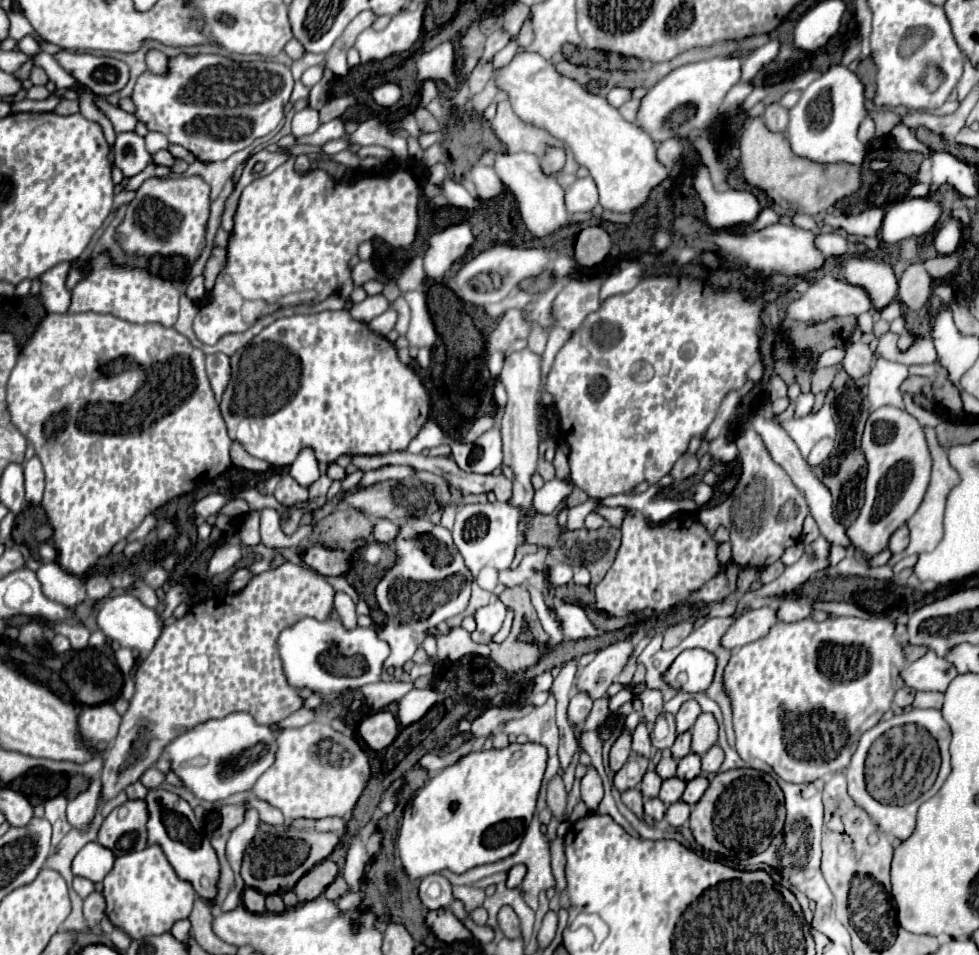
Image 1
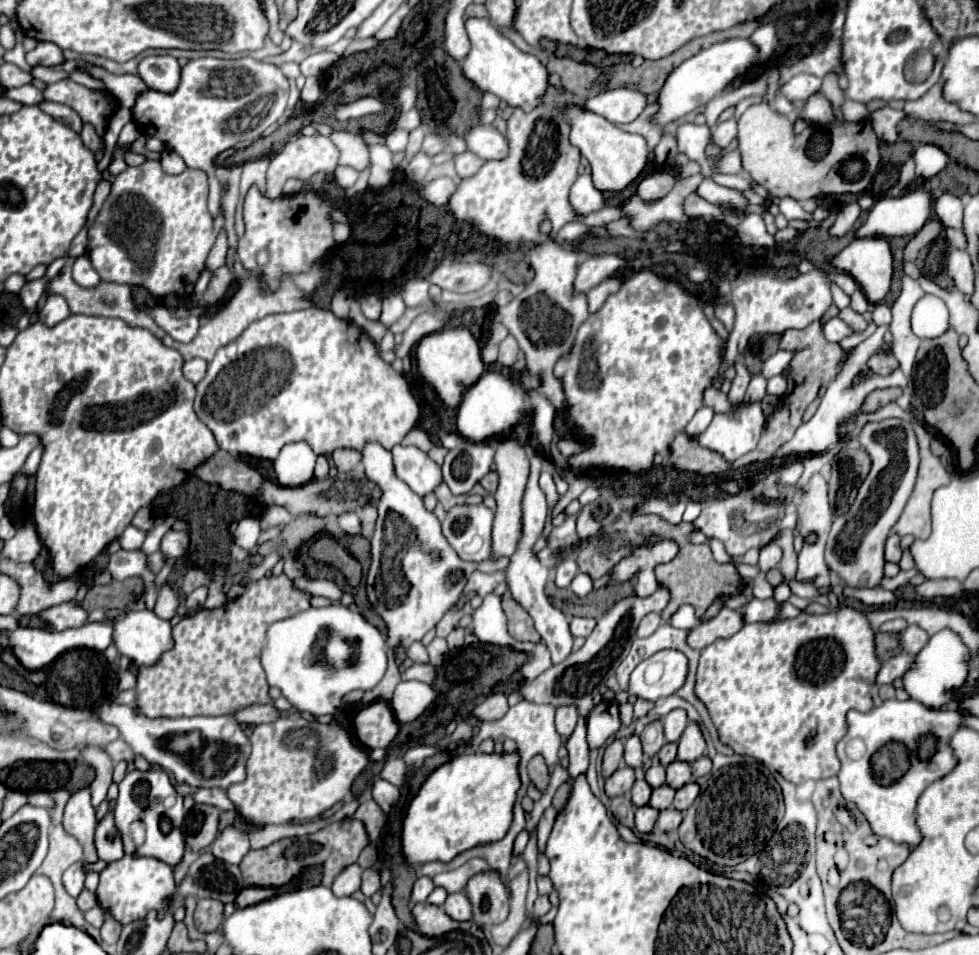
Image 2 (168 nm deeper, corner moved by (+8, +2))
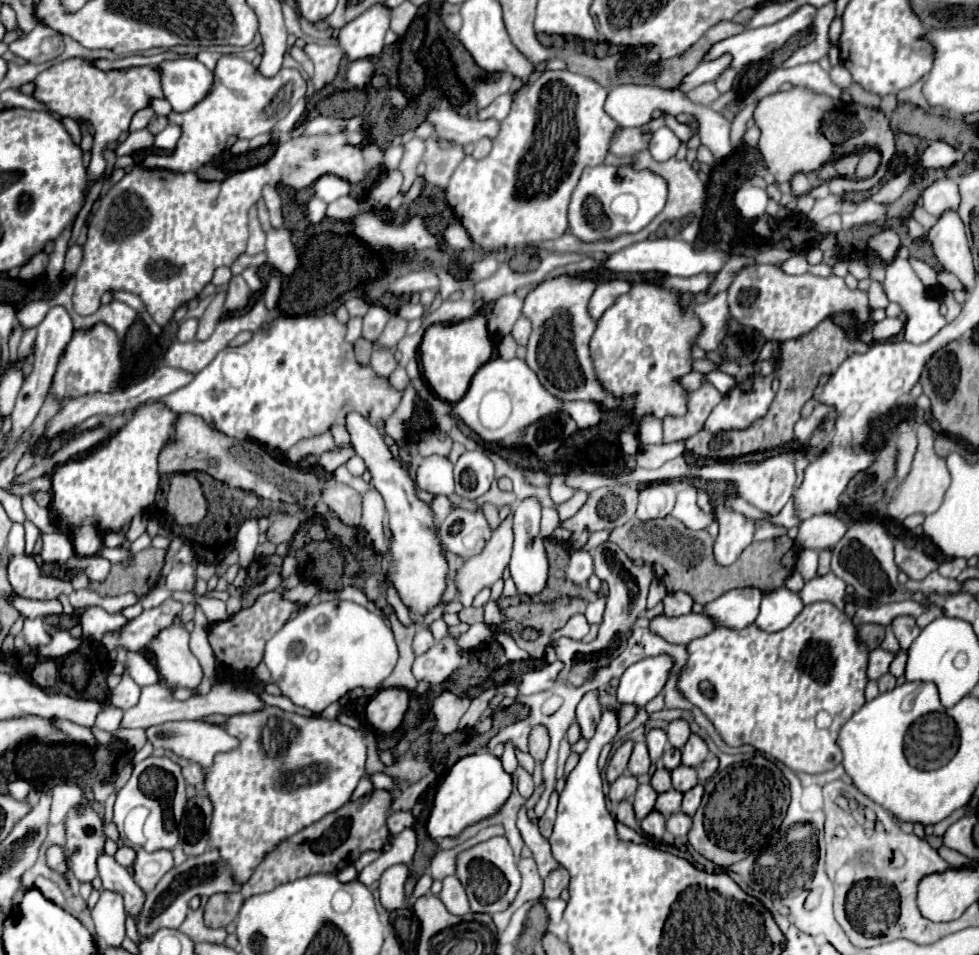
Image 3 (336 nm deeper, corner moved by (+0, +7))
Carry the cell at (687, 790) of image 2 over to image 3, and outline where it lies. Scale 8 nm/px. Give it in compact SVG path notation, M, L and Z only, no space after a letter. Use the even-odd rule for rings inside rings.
M698 783L696 787L692 787L688 793L684 793L684 799L682 799L682 811L692 815L696 813L700 801L702 801L702 793L704 793L704 787Z

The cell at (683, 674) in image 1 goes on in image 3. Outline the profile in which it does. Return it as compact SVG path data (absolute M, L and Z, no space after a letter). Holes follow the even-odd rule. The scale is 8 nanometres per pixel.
M656 655L630 665L618 683L618 703L634 703L638 707L646 705L662 693L672 669L674 659L670 655Z

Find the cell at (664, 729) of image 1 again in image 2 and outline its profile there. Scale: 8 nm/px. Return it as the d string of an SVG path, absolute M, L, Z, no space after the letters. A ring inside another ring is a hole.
M650 722L642 734L640 734L640 740L642 740L642 748L644 748L644 754L646 756L656 756L660 752L660 748L666 744L666 738L664 738L664 730L662 730L662 722Z

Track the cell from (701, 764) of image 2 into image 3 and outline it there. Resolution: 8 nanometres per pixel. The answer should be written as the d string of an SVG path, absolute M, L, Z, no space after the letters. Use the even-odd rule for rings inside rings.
M708 755L708 759L702 763L702 765L698 765L696 767L696 771L698 771L698 779L700 779L700 783L704 783L714 771L718 769L718 757L716 755Z

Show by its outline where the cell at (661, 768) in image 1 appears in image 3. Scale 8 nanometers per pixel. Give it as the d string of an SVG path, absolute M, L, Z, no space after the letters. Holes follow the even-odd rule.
M658 767L652 775L652 787L658 791L658 793L664 793L668 789L672 789L672 779L670 779L670 771L664 769L664 767Z

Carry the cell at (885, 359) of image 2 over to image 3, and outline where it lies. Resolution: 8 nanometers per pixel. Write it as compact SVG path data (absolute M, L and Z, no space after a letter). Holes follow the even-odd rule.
M828 317L824 319L816 329L806 333L804 337L790 339L780 343L780 369L778 369L778 379L780 379L780 389L776 393L774 403L770 405L770 411L766 417L756 421L752 429L746 431L728 431L728 433L708 433L702 429L694 437L686 439L686 449L700 455L700 457L710 457L710 459L734 459L750 453L762 453L774 447L780 447L788 441L794 439L794 425L800 419L800 411L806 405L806 401L812 399L814 389L818 387L818 381L822 375L832 375L836 369L854 353L864 353L868 351L870 345L862 343L860 339L848 339L846 333L834 325L834 321Z

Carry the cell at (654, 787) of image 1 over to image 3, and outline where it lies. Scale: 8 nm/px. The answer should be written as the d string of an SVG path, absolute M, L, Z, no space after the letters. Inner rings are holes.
M650 783L638 785L638 791L634 795L634 811L636 811L638 819L644 819L654 809L656 797L658 797L658 793L652 789Z

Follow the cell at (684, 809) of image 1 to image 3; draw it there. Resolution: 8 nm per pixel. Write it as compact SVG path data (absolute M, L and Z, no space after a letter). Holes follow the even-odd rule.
M678 811L678 813L668 817L666 831L670 831L674 837L682 837L682 835L686 835L690 831L690 825L692 825L692 817L682 813L682 811Z

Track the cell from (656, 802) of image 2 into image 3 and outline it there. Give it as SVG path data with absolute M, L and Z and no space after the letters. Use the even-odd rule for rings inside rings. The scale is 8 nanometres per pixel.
M670 789L670 791L658 795L656 811L664 813L664 817L670 817L672 813L680 811L680 803L682 803L682 793L676 791L676 789Z

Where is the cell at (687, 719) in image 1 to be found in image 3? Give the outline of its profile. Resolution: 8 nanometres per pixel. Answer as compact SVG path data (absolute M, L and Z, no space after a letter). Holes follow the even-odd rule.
M674 719L666 727L666 733L668 733L668 741L672 743L672 747L682 749L684 743L688 741L688 737L690 737L690 727L688 727L688 723L684 719Z

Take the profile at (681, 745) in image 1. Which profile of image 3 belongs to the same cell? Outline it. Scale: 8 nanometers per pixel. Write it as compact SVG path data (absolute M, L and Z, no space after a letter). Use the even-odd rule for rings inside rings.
M668 747L668 749L664 751L664 755L662 755L662 765L664 765L668 771L676 769L676 767L680 765L680 749Z

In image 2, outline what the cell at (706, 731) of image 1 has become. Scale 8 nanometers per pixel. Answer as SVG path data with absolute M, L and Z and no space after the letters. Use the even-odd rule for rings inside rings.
M690 722L678 742L678 760L692 764L700 756L704 756L704 750L706 750L706 742L702 738L700 726L696 722Z

